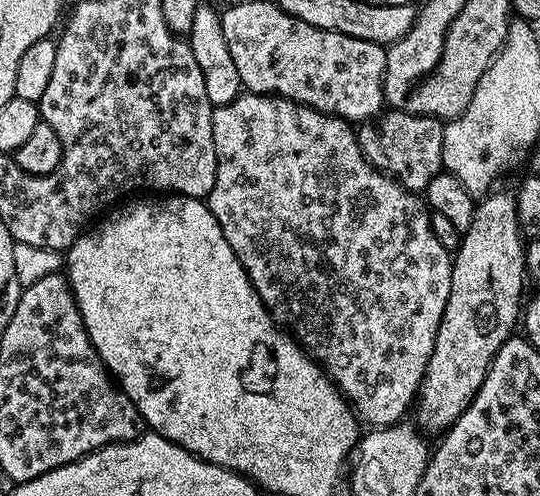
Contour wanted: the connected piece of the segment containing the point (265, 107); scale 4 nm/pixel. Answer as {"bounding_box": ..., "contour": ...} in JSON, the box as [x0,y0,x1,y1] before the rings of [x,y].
{"bounding_box":[208,93,452,429],"contour":[[[239,93],[228,105],[214,108],[212,141],[216,153],[216,181],[208,196],[208,206],[228,245],[233,249],[234,256],[250,278],[254,292],[270,312],[270,318],[313,356],[318,366],[342,392],[359,424],[370,429],[395,426],[405,416],[402,414],[411,410],[418,394],[418,386],[426,376],[426,366],[432,357],[436,333],[444,317],[444,305],[448,305],[450,292],[452,255],[449,250],[446,252],[442,248],[441,241],[434,237],[430,229],[432,215],[427,204],[415,192],[404,190],[389,175],[379,173],[370,166],[370,160],[358,144],[355,128],[345,119],[323,115],[321,111],[313,111],[312,108],[293,103],[290,99],[276,95]]]}

